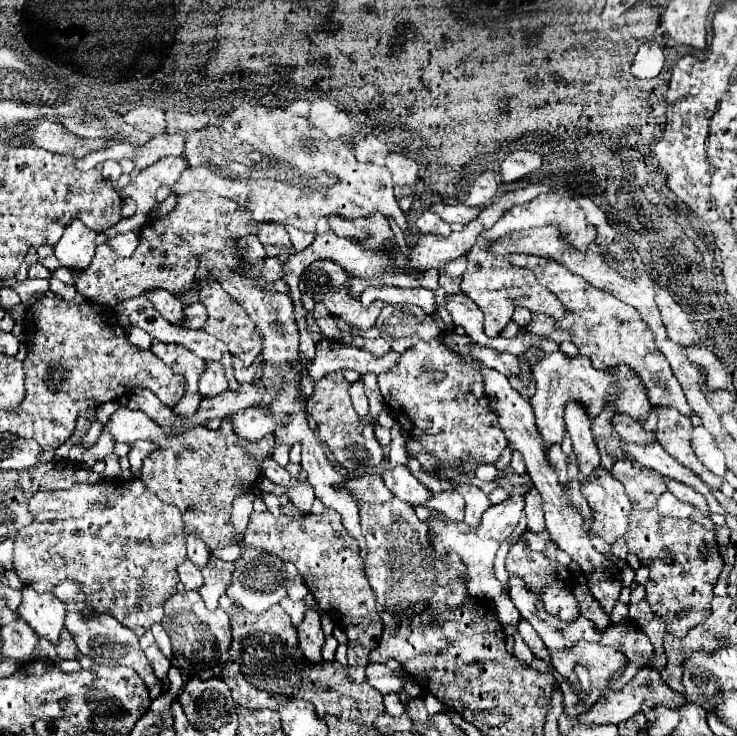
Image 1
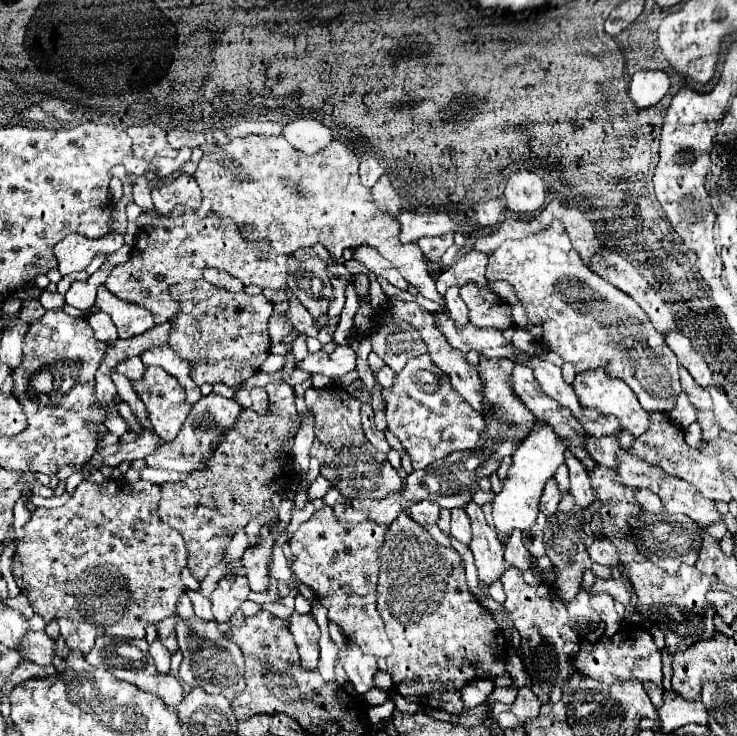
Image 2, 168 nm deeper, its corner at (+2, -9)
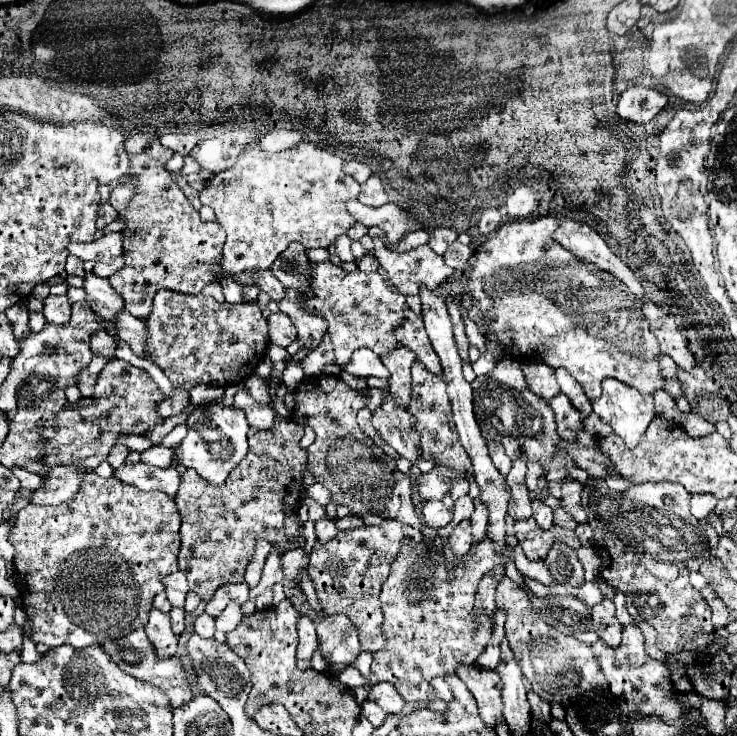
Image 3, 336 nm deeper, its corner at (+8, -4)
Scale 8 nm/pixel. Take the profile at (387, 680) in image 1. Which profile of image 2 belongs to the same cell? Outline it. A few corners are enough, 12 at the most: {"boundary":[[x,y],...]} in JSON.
{"boundary":[[350,645],[344,669],[358,695],[374,687],[376,657]]}

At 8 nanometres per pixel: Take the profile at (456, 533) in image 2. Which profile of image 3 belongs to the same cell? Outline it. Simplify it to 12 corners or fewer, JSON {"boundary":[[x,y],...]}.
{"boundary":[[462,520],[448,544],[460,560],[472,546],[470,522]]}

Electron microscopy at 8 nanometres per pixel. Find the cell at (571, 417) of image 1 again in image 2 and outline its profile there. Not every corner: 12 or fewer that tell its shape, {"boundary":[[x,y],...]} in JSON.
{"boundary":[[568,451],[570,491],[580,507],[594,501],[586,467]]}

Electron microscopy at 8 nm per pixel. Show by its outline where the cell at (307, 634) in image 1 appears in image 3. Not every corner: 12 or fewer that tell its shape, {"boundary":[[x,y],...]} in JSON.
{"boundary":[[306,616],[298,620],[298,668],[308,670],[316,652],[316,628]]}

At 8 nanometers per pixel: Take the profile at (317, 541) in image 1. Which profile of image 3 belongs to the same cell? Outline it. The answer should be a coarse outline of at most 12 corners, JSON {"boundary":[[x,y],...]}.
{"boundary":[[396,520],[362,526],[310,554],[326,614],[346,614],[378,652],[382,582],[422,532]]}

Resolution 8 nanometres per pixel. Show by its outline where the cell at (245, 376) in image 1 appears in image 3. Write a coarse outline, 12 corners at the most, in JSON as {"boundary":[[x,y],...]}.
{"boundary":[[246,390],[234,396],[234,408],[246,414],[252,430],[276,424],[274,408],[258,404]]}

